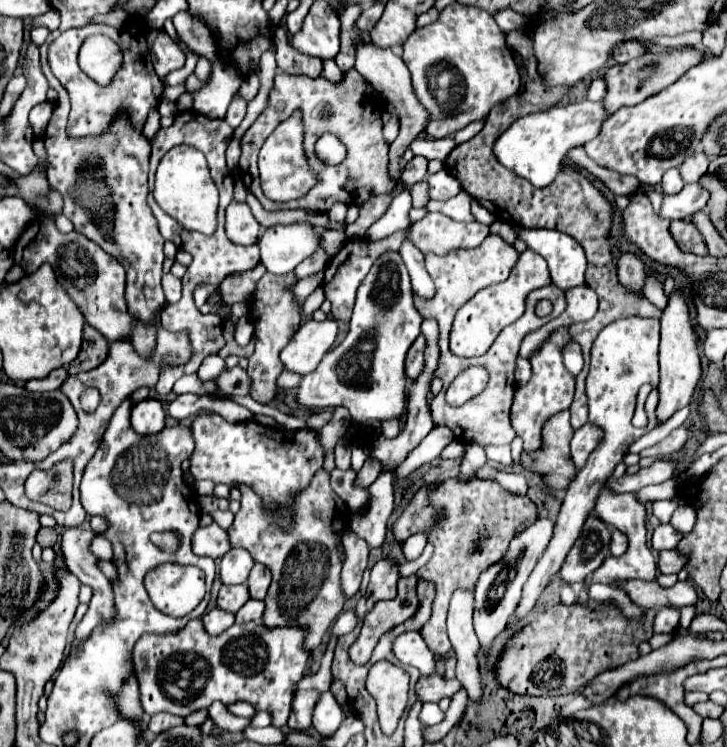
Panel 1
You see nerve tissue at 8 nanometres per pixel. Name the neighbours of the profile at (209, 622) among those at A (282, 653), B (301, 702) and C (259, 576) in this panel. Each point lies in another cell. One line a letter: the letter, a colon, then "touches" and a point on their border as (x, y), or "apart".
A: touches (209, 633)
B: apart
C: apart

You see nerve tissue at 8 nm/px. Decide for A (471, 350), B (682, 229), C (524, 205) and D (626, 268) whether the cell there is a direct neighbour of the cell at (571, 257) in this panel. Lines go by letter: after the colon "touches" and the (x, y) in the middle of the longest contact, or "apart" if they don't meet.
A: touches (545, 262)
B: apart
C: touches (561, 232)
D: apart

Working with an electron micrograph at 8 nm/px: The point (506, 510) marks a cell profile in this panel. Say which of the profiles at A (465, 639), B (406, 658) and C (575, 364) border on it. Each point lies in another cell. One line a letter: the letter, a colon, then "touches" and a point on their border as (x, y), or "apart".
A: touches (447, 613)
B: touches (427, 645)
C: apart

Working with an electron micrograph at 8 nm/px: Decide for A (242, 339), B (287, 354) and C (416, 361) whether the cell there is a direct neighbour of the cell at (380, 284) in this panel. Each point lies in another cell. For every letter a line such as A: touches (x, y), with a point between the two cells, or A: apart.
A: apart
B: touches (319, 362)
C: touches (405, 356)

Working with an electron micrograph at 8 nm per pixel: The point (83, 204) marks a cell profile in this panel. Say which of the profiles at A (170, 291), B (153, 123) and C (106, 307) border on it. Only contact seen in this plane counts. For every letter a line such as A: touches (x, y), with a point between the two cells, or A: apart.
A: touches (162, 288)
B: touches (145, 136)
C: touches (125, 275)

